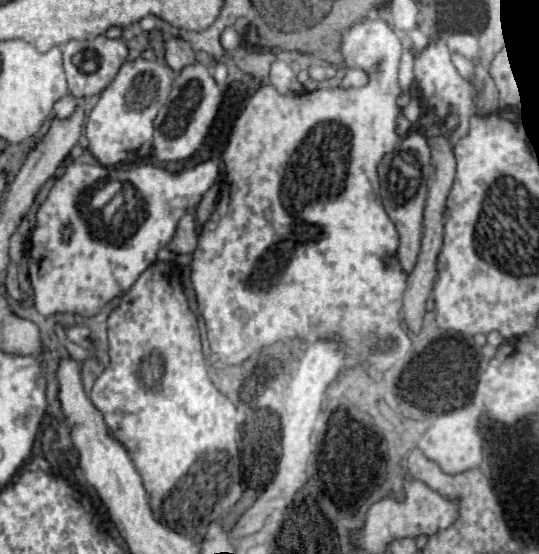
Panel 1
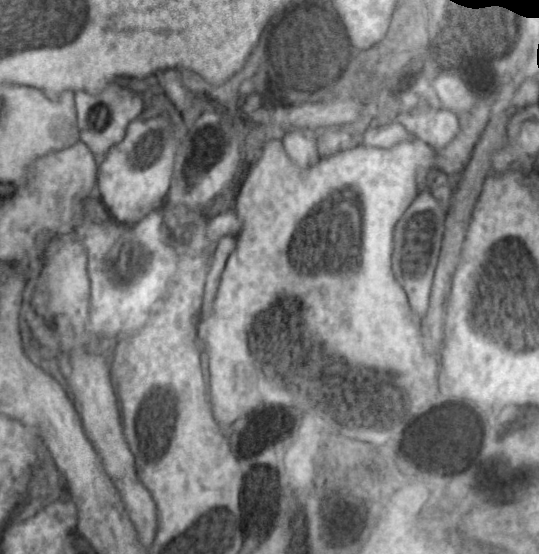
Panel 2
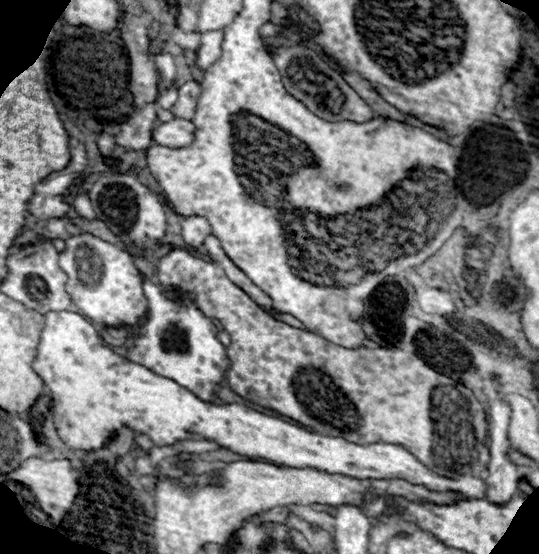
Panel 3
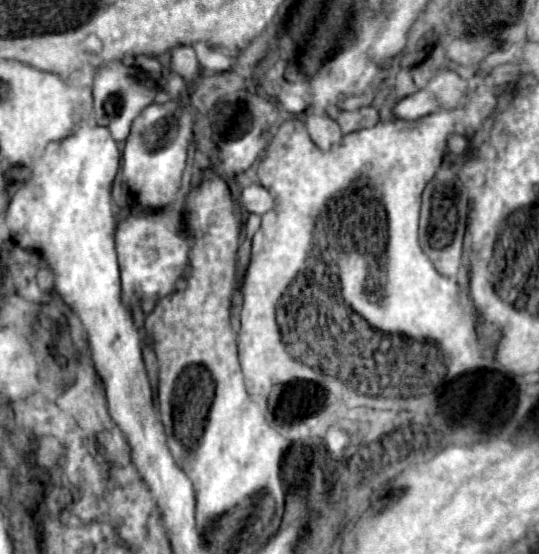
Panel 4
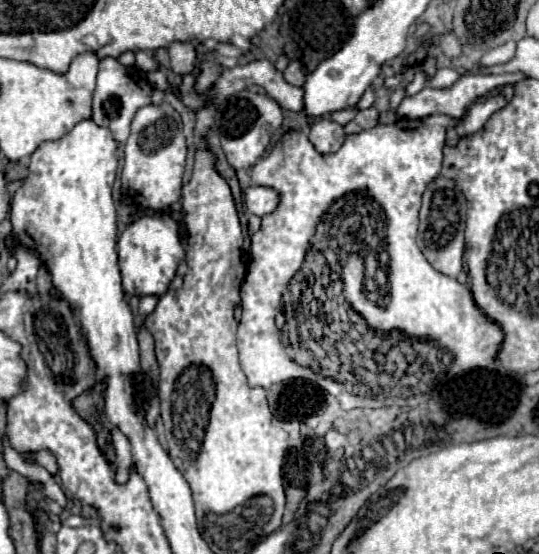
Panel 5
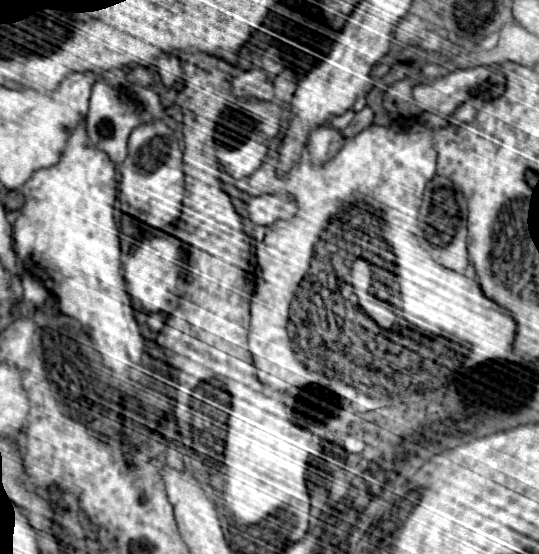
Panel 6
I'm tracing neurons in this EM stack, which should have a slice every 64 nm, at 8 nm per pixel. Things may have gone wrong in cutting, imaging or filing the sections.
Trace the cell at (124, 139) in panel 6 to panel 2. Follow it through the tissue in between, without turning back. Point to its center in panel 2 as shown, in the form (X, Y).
(103, 120)

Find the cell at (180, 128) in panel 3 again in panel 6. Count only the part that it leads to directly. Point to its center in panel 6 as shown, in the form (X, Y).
(322, 148)

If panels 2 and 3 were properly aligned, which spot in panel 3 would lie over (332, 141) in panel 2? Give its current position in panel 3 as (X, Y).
(181, 100)

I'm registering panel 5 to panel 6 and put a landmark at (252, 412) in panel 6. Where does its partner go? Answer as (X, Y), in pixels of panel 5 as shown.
(235, 400)

